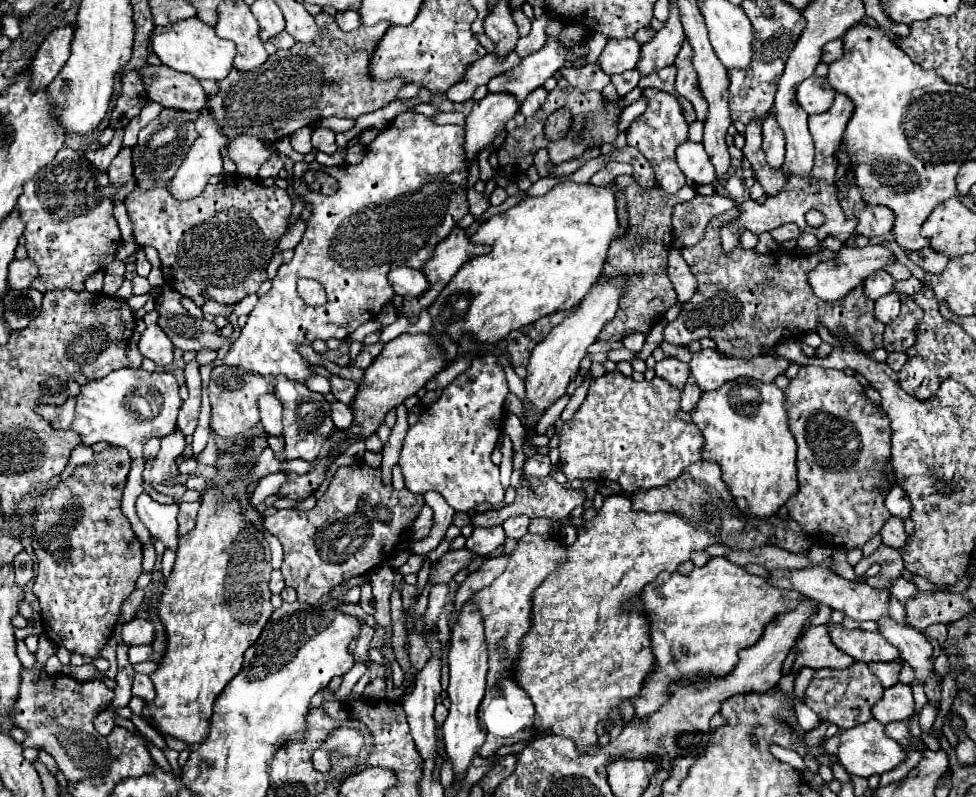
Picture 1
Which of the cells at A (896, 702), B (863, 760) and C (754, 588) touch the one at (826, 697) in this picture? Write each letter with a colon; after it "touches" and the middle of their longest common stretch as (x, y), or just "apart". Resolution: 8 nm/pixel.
A: touches (875, 703)
B: touches (857, 725)
C: apart

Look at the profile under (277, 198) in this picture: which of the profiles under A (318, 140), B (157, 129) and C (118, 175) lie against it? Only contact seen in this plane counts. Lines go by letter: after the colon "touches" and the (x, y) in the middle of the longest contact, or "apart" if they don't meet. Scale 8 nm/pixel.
A: apart
B: touches (151, 188)
C: touches (128, 193)

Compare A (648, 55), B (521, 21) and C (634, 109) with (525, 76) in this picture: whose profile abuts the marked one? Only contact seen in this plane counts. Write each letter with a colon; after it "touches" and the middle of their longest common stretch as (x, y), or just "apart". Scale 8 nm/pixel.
A: apart
B: apart
C: apart

